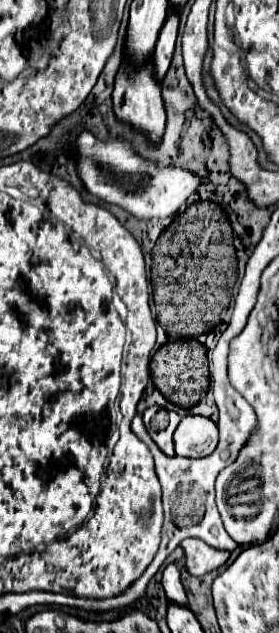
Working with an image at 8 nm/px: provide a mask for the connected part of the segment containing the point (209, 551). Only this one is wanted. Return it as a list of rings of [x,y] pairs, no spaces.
[[[185,539],[181,547],[185,549],[187,571],[197,577],[223,567],[231,555],[229,551],[217,551],[215,547],[209,547],[207,543],[201,543],[199,539]]]

